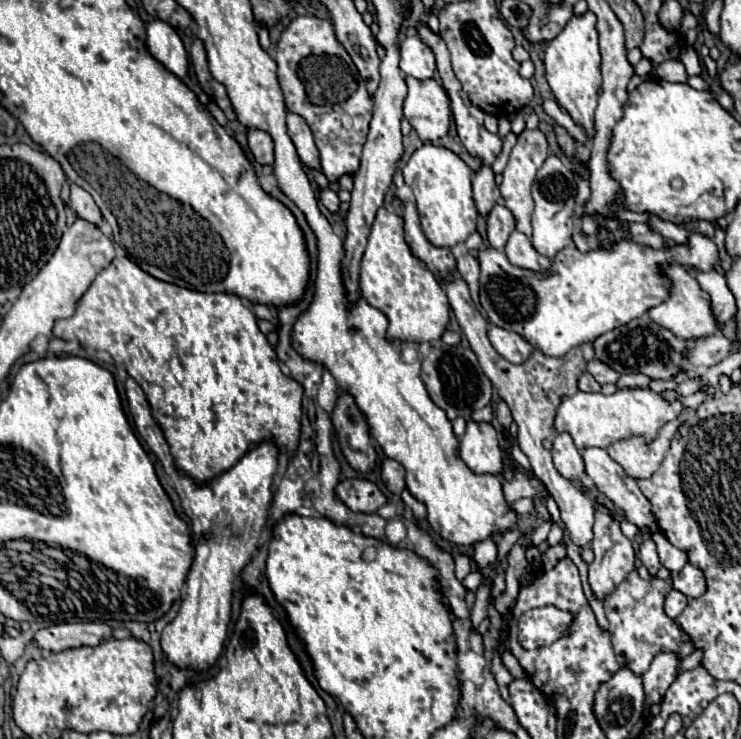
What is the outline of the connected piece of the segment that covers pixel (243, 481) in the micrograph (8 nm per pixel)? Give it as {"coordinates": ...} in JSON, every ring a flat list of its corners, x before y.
{"coordinates":[[127,377,125,391,129,413,135,421,139,435,161,459,165,471,175,481,175,489,181,497,185,515,191,521,189,527,195,547,195,557,185,581,185,599,181,601,177,617,163,629,161,647,171,663,205,671,219,657,227,637,233,585,261,543,261,531,265,527,271,501,271,483,277,471,277,447,273,443,257,445,235,467,219,475,219,479,211,481,205,487,199,487,197,483,193,483,193,479,181,475,173,467,173,459,169,455,163,431,153,419,145,395,141,395,143,389,131,377]]}

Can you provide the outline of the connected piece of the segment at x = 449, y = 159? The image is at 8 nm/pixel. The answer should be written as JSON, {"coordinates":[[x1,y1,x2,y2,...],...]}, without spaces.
{"coordinates":[[423,145,411,155,403,175,405,183,415,195,421,229,435,247,453,247,463,243,475,231,479,213,471,193,471,169,453,151,435,145]]}

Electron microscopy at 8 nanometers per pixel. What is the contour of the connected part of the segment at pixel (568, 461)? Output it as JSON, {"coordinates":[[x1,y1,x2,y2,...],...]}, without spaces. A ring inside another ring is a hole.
{"coordinates":[[557,433,553,439,553,447,551,447,551,455,553,455,553,463,555,469,567,477,567,479,577,479,585,473,583,467,583,457,579,453,579,449,575,447,573,439,569,433]]}

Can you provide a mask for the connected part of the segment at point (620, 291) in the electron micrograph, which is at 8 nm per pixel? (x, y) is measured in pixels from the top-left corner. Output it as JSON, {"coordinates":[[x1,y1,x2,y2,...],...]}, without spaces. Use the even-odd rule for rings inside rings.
{"coordinates":[[695,231,689,233,687,243,673,243,659,249,653,249,643,243,635,243,633,239,623,239,611,243,609,249,599,247,587,253,581,253,577,247,567,247,553,257,553,269,549,269,547,273,513,267,507,255,493,247,481,249,477,259,480,265,480,303,487,311,489,321,497,327,523,335,529,343,535,343,537,349,541,349,545,355,551,357,563,357,571,347,579,347,587,341,593,341,595,337,613,331,615,327,621,327,645,315,649,309,657,307,659,303,663,303,663,299,671,295,671,287,673,287,671,279,665,273,665,267,683,265,695,271,711,271,721,261,715,241],[487,285,491,285,491,297,485,297]]}

